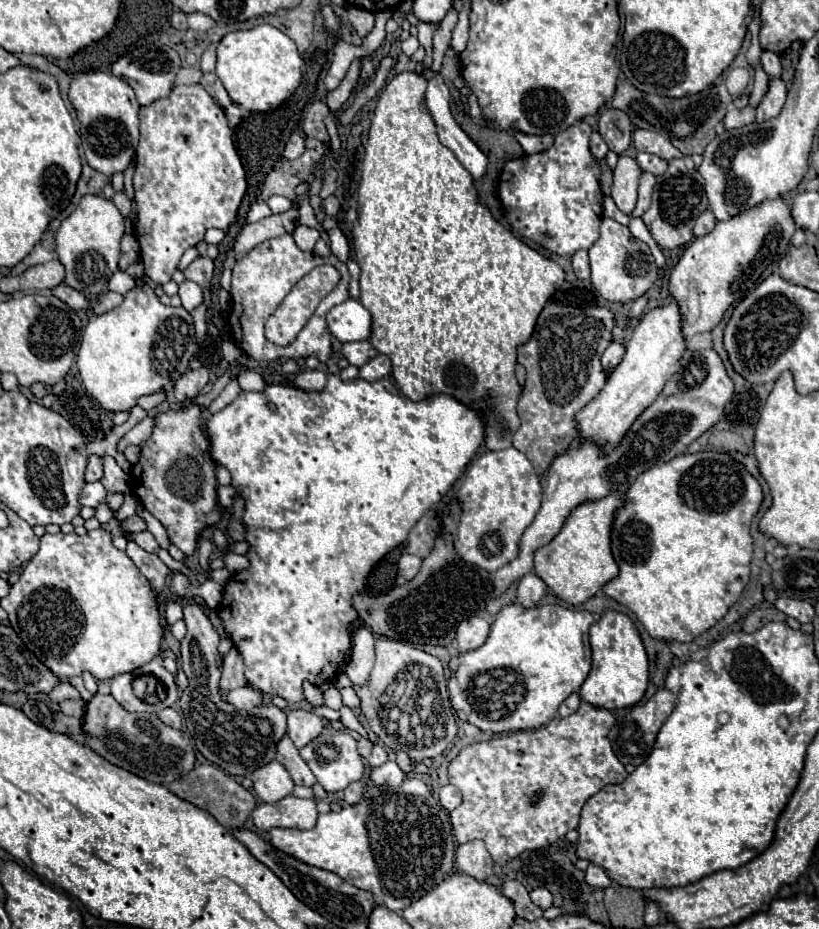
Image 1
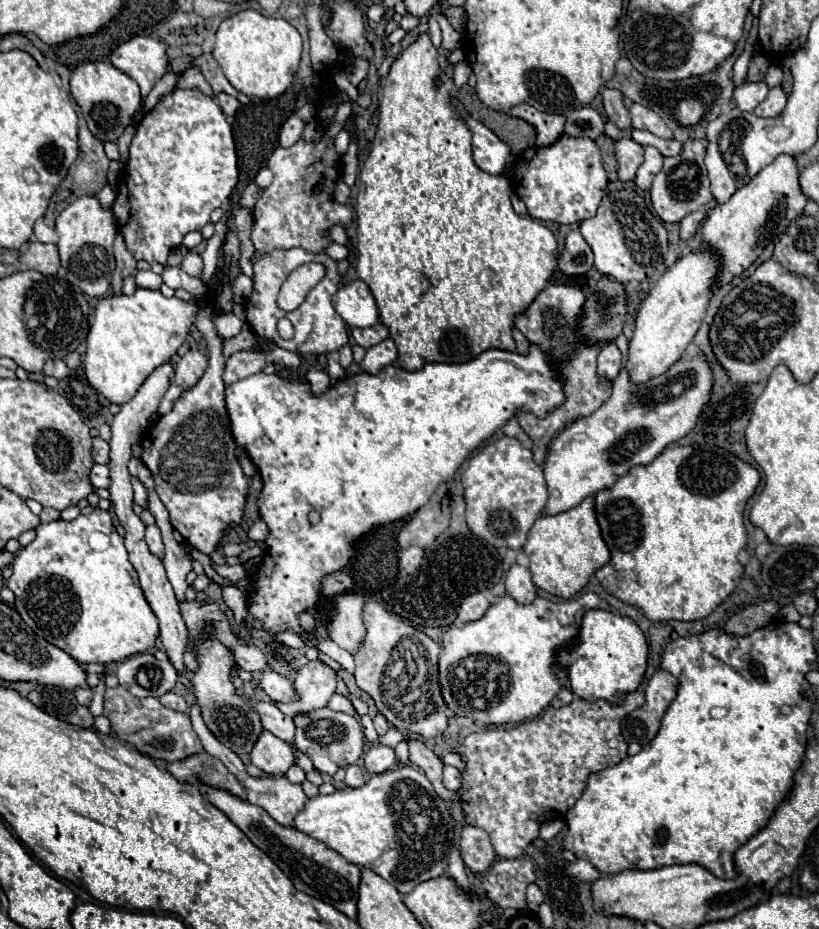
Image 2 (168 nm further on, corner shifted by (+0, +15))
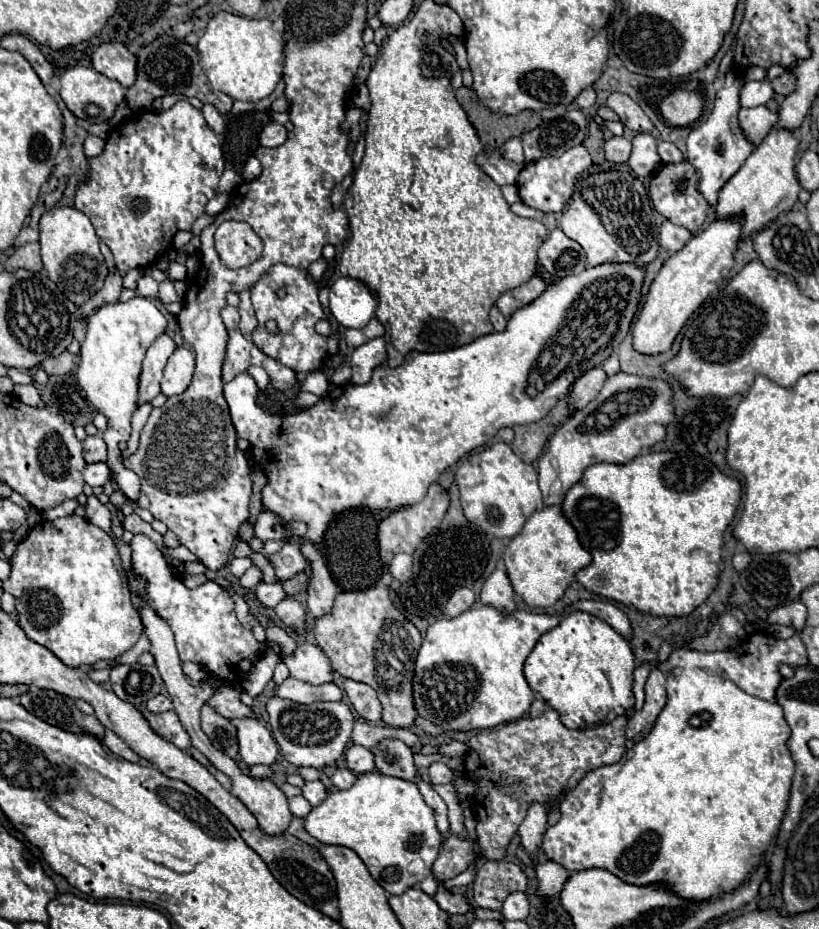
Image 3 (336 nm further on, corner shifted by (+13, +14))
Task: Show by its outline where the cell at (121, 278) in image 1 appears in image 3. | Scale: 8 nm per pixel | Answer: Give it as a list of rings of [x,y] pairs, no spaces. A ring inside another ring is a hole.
[[[144,275],[144,277],[140,277],[140,281],[138,281],[136,293],[142,295],[142,297],[148,297],[148,299],[156,299],[156,297],[158,297],[158,283],[156,283],[150,275]]]

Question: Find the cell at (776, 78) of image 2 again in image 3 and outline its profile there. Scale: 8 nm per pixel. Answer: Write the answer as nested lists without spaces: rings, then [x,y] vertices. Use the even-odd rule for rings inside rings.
[[[786,71],[782,77],[774,79],[774,81],[772,81],[772,85],[774,85],[774,91],[776,91],[778,95],[788,97],[788,95],[796,89],[796,77],[794,77],[790,71]]]

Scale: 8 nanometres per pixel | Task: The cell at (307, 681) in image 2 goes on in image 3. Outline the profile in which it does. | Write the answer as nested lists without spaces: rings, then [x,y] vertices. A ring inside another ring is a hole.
[[[316,643],[298,645],[296,653],[286,659],[290,675],[300,681],[308,681],[312,685],[322,685],[332,681],[334,669],[326,657],[326,653]]]

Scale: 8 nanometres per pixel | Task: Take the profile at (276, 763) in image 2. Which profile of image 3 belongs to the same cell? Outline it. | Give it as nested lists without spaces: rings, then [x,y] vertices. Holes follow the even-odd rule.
[[[256,717],[230,719],[238,731],[240,759],[246,765],[272,765],[278,757],[278,745],[272,733]]]

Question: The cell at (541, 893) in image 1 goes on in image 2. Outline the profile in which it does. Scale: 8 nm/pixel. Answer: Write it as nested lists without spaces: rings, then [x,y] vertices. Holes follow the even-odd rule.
[[[529,884],[527,900],[529,900],[529,912],[537,912],[539,904],[543,900],[543,892],[541,892],[541,888],[537,888],[537,884]]]

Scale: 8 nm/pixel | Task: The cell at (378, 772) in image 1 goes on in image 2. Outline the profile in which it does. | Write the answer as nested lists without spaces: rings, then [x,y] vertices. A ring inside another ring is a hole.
[[[371,746],[365,752],[363,760],[365,760],[365,768],[373,774],[381,774],[381,772],[385,772],[397,764],[395,752],[389,746]]]

